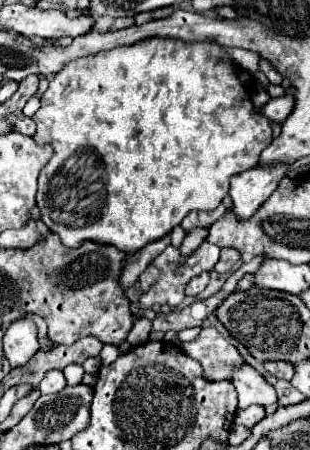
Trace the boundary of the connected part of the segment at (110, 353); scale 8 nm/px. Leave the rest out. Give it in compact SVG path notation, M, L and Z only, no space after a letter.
M105 344L99 353L102 365L110 365L119 356L119 349L112 344Z

